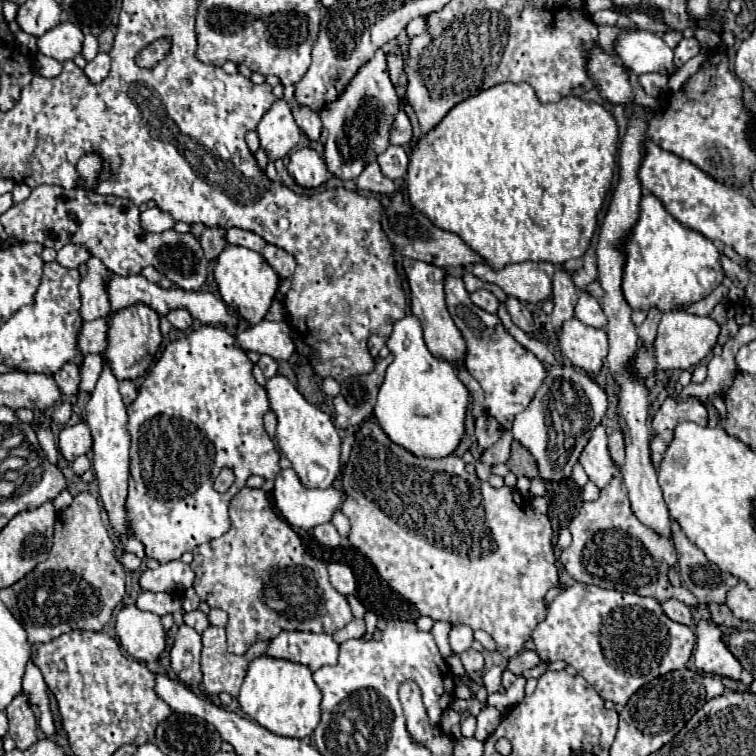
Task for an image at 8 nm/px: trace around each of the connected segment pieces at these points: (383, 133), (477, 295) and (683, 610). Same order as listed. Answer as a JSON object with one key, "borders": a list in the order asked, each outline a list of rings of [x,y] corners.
{"borders":[[[[376,50],[374,58],[360,68],[352,84],[344,90],[340,100],[332,102],[332,108],[324,108],[320,118],[324,122],[324,160],[328,170],[340,180],[354,180],[364,170],[364,160],[376,160],[374,146],[388,146],[390,128],[398,112],[398,96],[388,80],[384,51]]],[[[476,290],[474,294],[470,294],[470,298],[482,310],[486,310],[490,314],[498,314],[498,298],[492,292],[488,292],[488,290]]],[[[670,598],[670,600],[662,602],[662,610],[670,620],[684,624],[684,626],[692,626],[692,610],[686,604],[682,604],[680,600]]]]}

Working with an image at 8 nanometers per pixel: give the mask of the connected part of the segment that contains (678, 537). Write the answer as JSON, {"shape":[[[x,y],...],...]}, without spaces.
{"shape":[[[672,522],[672,542],[678,554],[682,586],[686,586],[702,604],[726,604],[726,594],[738,584],[738,578],[708,562],[704,552],[684,536],[676,522]]]}

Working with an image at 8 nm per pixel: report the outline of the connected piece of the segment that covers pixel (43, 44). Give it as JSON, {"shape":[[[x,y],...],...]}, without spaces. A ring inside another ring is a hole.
{"shape":[[[60,22],[38,38],[38,52],[58,62],[70,60],[82,50],[84,34],[72,22]]]}

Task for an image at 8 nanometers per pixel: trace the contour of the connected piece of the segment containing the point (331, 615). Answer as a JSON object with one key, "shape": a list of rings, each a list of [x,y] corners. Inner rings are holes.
{"shape":[[[242,488],[230,500],[230,530],[206,544],[200,544],[192,550],[192,570],[196,572],[194,590],[210,608],[220,608],[228,614],[226,634],[228,650],[232,654],[244,654],[254,642],[270,640],[280,634],[280,630],[306,630],[306,632],[324,632],[334,634],[352,620],[350,606],[342,594],[338,594],[328,582],[326,564],[306,554],[298,534],[290,524],[276,516],[266,494],[254,488]]]}

